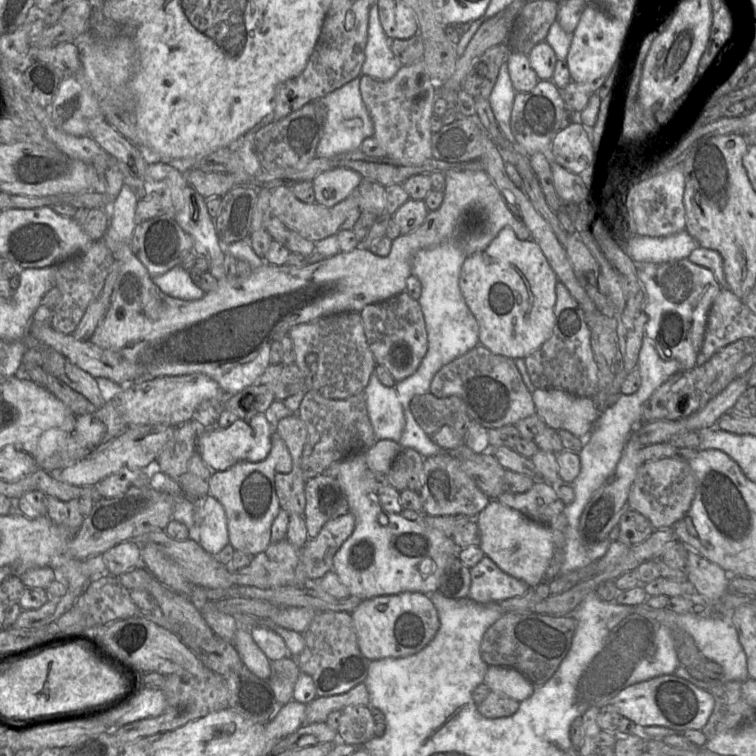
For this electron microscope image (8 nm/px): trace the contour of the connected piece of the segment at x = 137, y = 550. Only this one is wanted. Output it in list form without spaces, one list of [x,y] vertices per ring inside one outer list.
[[[137,541],[116,545],[102,554],[108,574],[118,577],[142,565],[142,547]]]

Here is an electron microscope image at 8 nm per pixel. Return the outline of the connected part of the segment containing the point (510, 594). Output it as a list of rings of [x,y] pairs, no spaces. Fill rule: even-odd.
[[[486,555],[470,569],[470,576],[471,586],[468,597],[479,604],[496,603],[521,597],[531,589],[524,581],[501,570]]]

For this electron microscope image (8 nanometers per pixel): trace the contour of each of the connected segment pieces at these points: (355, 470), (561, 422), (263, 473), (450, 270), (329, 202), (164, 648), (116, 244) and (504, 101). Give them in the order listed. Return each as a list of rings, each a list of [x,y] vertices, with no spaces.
[[[356,451],[341,460],[339,473],[335,477],[345,493],[350,513],[355,517],[355,528],[334,555],[333,570],[350,595],[362,600],[402,592],[432,594],[439,589],[446,567],[458,557],[461,548],[455,544],[452,537],[447,537],[439,530],[430,527],[422,519],[411,521],[384,509],[378,502],[377,495],[368,494],[364,489],[362,474],[366,469],[368,468],[365,451]]]
[[[536,388],[532,393],[536,414],[547,426],[586,438],[600,415],[590,397],[557,388]]]
[[[276,429],[272,433],[271,441],[271,451],[263,461],[238,462],[225,471],[213,472],[209,481],[208,495],[217,499],[226,513],[229,544],[235,550],[254,557],[270,545],[272,524],[280,511],[275,475],[289,473],[293,469],[292,457]]]
[[[443,242],[416,251],[411,258],[411,273],[421,283],[418,303],[424,316],[428,349],[418,368],[410,376],[396,381],[394,388],[402,405],[405,419],[399,444],[401,448],[415,449],[425,458],[447,453],[447,451],[434,443],[430,435],[418,425],[411,413],[410,401],[416,395],[429,392],[433,377],[444,365],[479,345],[478,322],[467,306],[459,287],[460,270],[466,257],[466,253],[454,243]]]
[[[346,167],[324,171],[312,180],[315,202],[331,207],[348,197],[362,180],[358,172]]]
[[[132,617],[132,618],[129,618],[129,619],[126,619],[126,620],[115,621],[113,623],[109,623],[109,624],[106,624],[106,625],[102,625],[102,626],[99,626],[99,627],[94,627],[92,629],[88,629],[84,633],[86,633],[88,635],[83,637],[83,639],[85,640],[85,642],[87,642],[90,645],[93,653],[95,653],[98,657],[113,663],[121,671],[126,673],[128,676],[142,676],[142,674],[151,673],[151,672],[160,673],[160,674],[163,674],[163,675],[166,676],[165,683],[164,683],[164,686],[163,686],[163,692],[164,692],[165,697],[166,697],[167,706],[166,706],[164,712],[161,715],[159,715],[157,717],[151,717],[151,718],[146,718],[146,719],[135,721],[135,722],[131,722],[131,723],[119,728],[115,732],[104,732],[104,733],[113,733],[114,736],[116,738],[120,739],[121,741],[129,742],[129,741],[133,741],[133,740],[136,740],[136,739],[142,738],[142,737],[152,736],[152,735],[156,735],[156,734],[163,734],[164,732],[177,729],[177,728],[185,725],[186,723],[188,723],[190,721],[194,721],[196,719],[205,717],[210,713],[213,713],[213,712],[216,712],[216,711],[219,711],[219,710],[224,710],[224,709],[227,709],[229,707],[228,706],[228,688],[227,688],[226,678],[223,677],[222,675],[218,674],[218,673],[215,673],[214,671],[209,669],[207,666],[205,666],[204,663],[199,659],[199,657],[192,650],[190,650],[179,639],[179,637],[175,633],[173,633],[173,632],[171,632],[167,629],[164,629],[164,628],[158,626],[157,624],[152,623],[151,621],[148,621],[148,620],[146,620],[142,617]]]
[[[123,185],[118,195],[113,199],[111,203],[111,218],[110,218],[108,229],[104,235],[104,242],[114,254],[114,261],[115,261],[116,250],[123,245],[130,244],[134,229],[137,225],[137,221],[135,217],[137,201],[138,201],[138,198],[134,194],[134,192],[131,190],[131,188],[127,185]]]
[[[503,63],[488,100],[499,128],[512,143],[514,138],[510,127],[510,117],[515,94],[507,63]]]

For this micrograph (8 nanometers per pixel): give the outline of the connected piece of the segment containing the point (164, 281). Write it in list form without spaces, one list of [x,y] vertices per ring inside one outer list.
[[[180,265],[153,277],[152,281],[163,293],[181,300],[198,300],[206,294],[194,284],[190,273]]]

